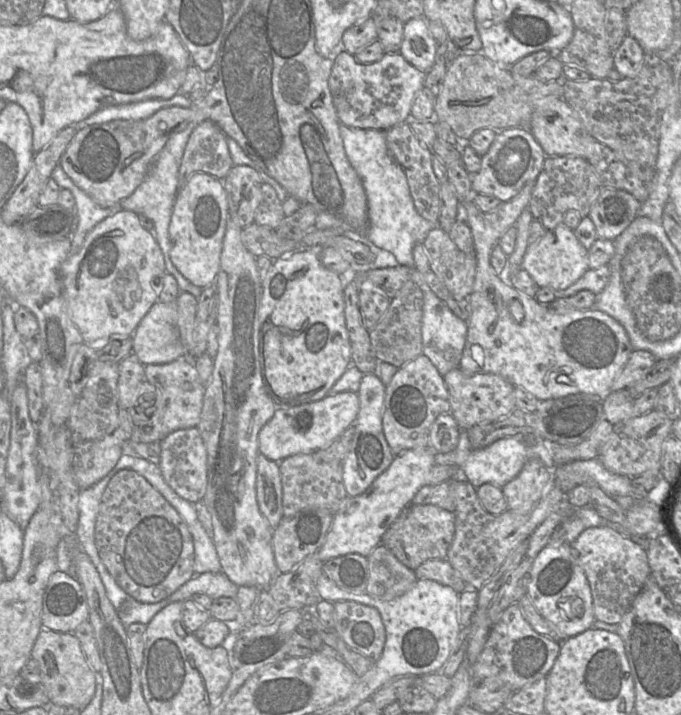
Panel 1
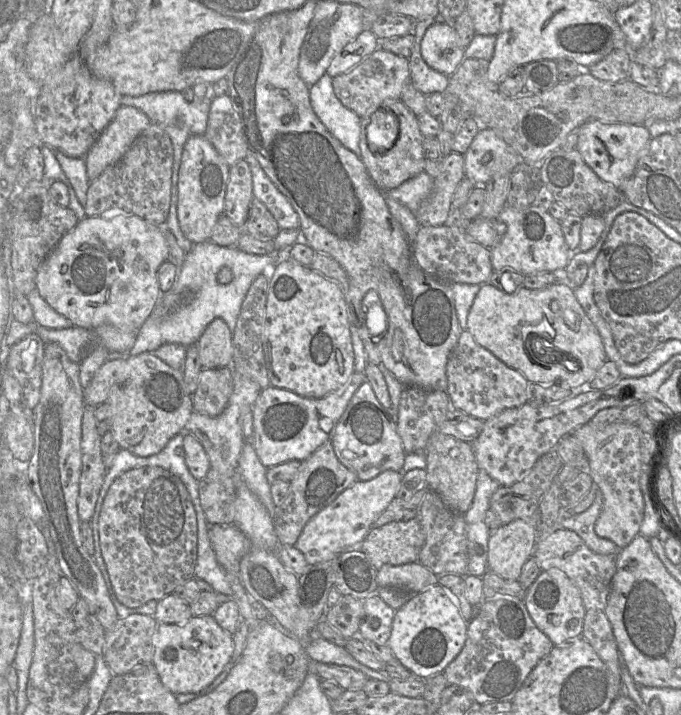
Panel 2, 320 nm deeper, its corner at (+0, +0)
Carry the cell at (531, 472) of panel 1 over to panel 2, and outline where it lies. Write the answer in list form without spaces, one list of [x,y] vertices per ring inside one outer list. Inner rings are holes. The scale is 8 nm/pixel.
[[[530,520],[501,524],[488,539],[487,570],[504,579],[517,580],[535,544],[536,530]]]

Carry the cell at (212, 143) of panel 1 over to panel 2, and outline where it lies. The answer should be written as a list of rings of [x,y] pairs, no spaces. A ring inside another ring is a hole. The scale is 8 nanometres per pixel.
[[[228,95],[212,99],[203,136],[230,167],[248,153],[243,122]]]

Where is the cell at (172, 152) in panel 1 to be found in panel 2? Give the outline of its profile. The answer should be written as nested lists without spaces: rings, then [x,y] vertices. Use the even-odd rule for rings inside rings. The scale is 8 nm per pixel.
[[[208,87],[208,91],[203,98],[194,97],[192,102],[187,102],[182,93],[178,91],[149,93],[137,97],[122,96],[120,100],[121,106],[132,106],[142,111],[149,118],[151,123],[154,123],[162,128],[171,139],[174,154],[171,180],[171,203],[165,227],[175,236],[177,244],[185,254],[191,250],[193,243],[189,241],[181,231],[177,217],[180,162],[187,139],[192,135],[204,134],[210,109],[209,103],[211,103],[214,97],[215,96],[211,87]]]

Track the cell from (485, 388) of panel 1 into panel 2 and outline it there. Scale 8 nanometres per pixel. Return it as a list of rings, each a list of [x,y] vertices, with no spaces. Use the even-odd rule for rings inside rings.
[[[463,330],[451,351],[447,366],[447,393],[451,408],[486,421],[500,412],[527,402],[529,381],[518,370],[507,366],[489,350],[477,344],[468,330]]]

